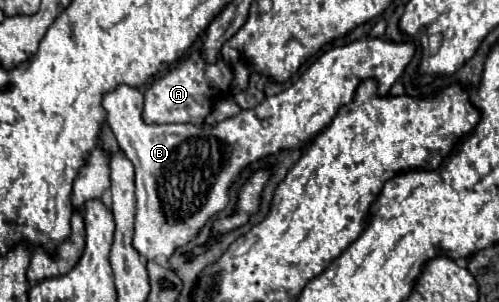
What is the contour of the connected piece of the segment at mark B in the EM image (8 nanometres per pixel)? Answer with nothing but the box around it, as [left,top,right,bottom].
[103,36,413,260]

